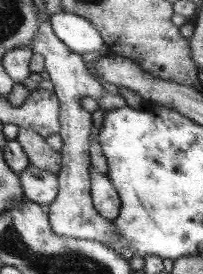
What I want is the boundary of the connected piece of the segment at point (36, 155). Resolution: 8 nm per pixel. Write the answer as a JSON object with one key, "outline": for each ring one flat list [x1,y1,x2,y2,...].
{"outline":[[19,128,16,140,22,145,31,164,55,175,59,173,62,166,62,155,55,152,39,132]]}

